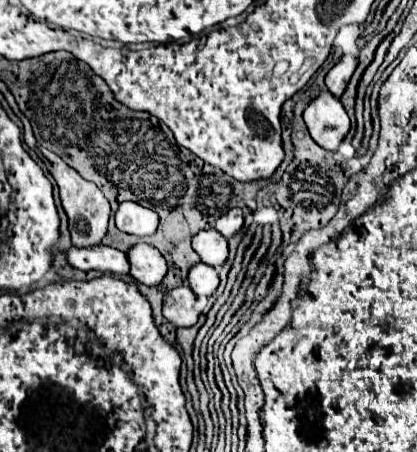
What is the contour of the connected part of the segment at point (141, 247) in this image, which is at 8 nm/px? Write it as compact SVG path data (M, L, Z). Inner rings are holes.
M145 243L135 245L129 253L129 265L131 265L131 277L147 287L157 287L163 283L167 275L167 263L163 255Z

